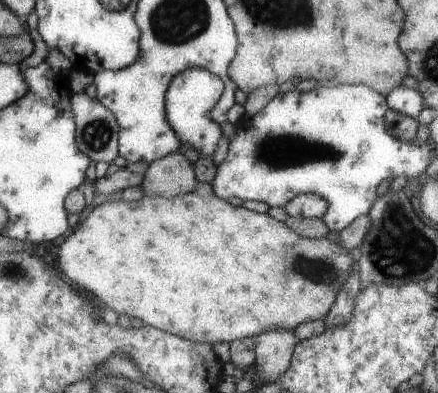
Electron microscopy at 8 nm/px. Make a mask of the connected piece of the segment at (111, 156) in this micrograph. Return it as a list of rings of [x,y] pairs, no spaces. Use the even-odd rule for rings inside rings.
[[[85,90],[81,93],[72,94],[71,105],[75,114],[77,147],[95,163],[98,161],[112,163],[120,155],[118,152],[118,133],[120,129],[117,116],[97,98],[89,97]]]

